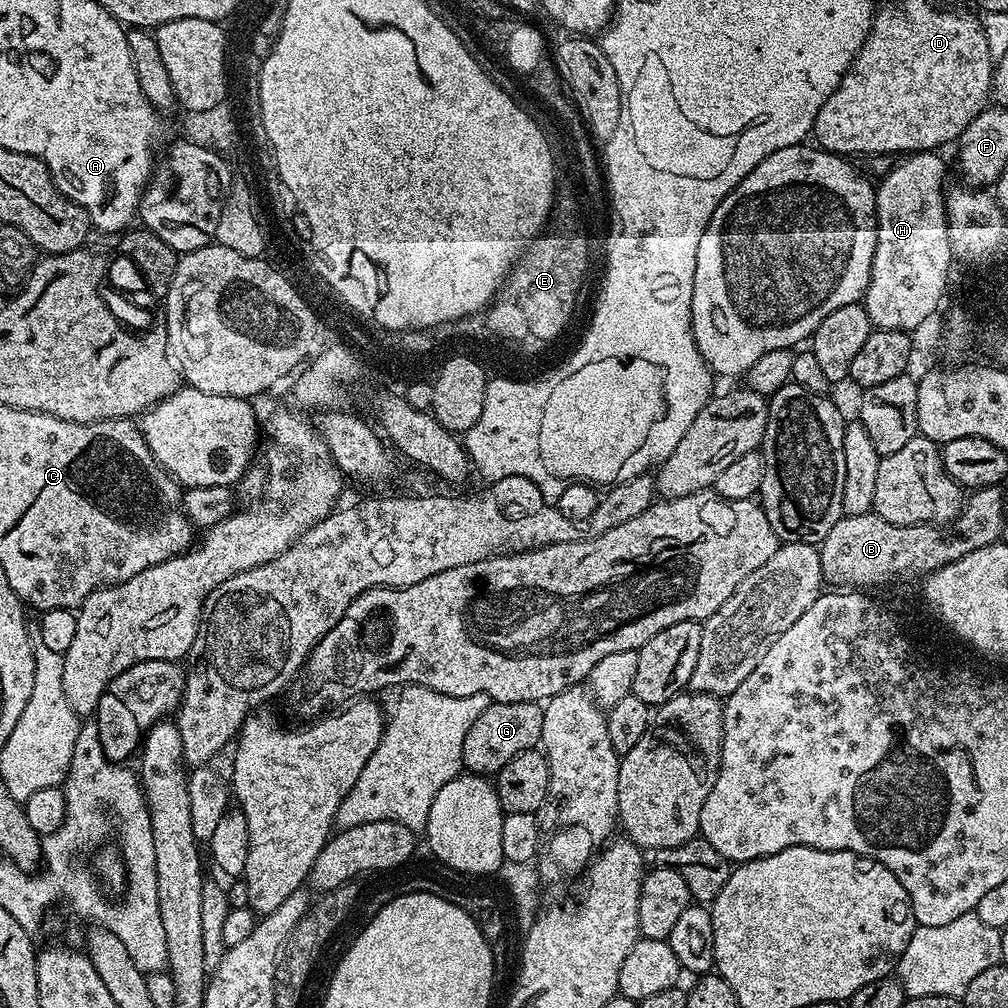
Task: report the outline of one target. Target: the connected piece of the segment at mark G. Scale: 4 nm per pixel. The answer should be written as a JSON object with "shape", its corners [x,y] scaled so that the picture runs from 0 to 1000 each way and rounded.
{"shape":[[[506,696],[505,698],[485,697],[482,704],[466,720],[462,736],[458,736],[460,762],[468,768],[492,768],[506,752],[519,746],[527,746],[536,738],[540,703],[535,697]]]}

